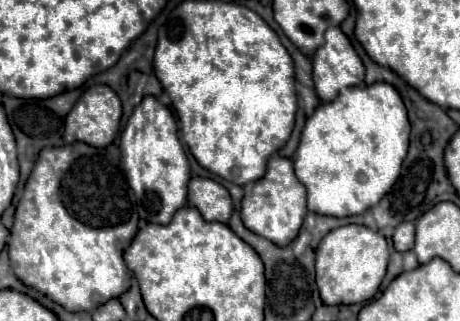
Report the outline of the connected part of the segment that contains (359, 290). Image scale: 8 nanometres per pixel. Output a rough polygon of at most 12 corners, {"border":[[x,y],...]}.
{"border":[[359,224],[317,246],[325,304],[371,300],[387,270],[387,240]]}

